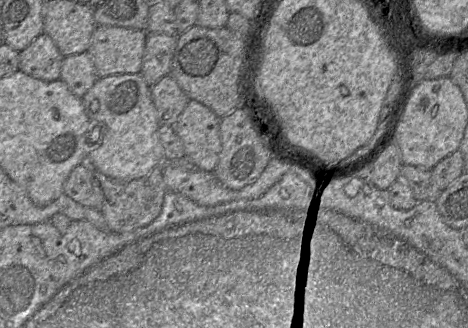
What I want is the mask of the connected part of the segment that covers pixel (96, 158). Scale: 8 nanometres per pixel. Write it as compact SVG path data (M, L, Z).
M141 73L109 75L99 78L82 97L91 122L102 126L100 138L90 140L86 163L95 171L118 181L131 181L148 175L164 163L164 151L158 138L159 124L151 98L151 87Z

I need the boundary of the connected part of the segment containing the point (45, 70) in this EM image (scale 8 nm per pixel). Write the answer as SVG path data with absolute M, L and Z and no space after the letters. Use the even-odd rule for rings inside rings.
M46 33L19 53L19 71L43 81L60 79L64 56Z

